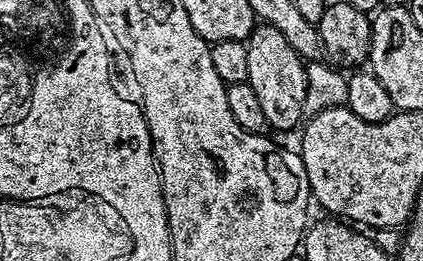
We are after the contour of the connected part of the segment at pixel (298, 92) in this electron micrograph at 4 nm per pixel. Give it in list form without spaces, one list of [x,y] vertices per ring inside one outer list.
[[[265,23],[257,24],[247,42],[250,51],[250,75],[247,82],[254,87],[254,95],[258,95],[258,103],[266,114],[269,126],[275,129],[292,129],[301,124],[305,116],[304,100],[306,99],[305,62],[296,54],[294,47],[282,39],[282,31]]]

